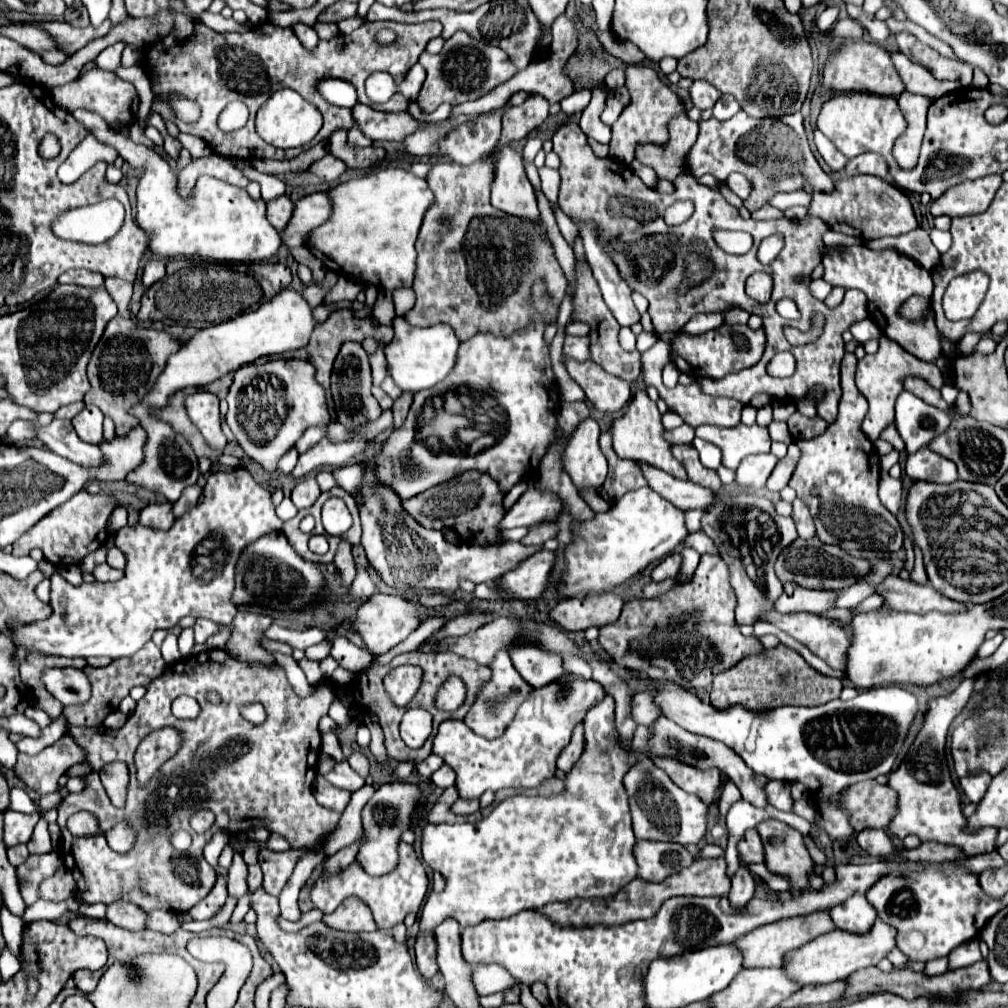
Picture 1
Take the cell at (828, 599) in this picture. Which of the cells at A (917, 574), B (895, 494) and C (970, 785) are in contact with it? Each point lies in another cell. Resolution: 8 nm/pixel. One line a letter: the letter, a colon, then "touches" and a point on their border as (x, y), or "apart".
A: apart
B: apart
C: apart

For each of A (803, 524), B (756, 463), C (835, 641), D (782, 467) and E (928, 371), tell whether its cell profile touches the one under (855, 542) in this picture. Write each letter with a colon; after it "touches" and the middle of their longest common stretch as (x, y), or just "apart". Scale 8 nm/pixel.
A: touches (810, 513)
B: apart
C: apart
D: touches (797, 462)
E: touches (867, 404)

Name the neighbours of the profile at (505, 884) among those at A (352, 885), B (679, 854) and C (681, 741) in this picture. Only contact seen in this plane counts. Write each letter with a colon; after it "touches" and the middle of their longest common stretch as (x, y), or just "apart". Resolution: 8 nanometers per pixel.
A: touches (423, 901)
B: touches (636, 859)
C: touches (679, 758)

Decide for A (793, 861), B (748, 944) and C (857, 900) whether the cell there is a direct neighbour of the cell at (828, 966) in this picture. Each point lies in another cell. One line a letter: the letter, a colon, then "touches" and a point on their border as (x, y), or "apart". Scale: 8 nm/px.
A: apart
B: touches (806, 943)
C: touches (857, 931)

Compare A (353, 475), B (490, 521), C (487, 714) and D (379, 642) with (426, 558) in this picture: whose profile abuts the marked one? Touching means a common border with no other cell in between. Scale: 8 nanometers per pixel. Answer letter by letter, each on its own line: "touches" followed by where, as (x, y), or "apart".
A: touches (361, 480)
B: touches (417, 518)
C: apart
D: touches (399, 590)

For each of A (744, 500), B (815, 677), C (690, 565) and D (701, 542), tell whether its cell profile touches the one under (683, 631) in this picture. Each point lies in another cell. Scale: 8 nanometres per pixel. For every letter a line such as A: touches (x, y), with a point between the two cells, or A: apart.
A: touches (729, 572)
B: touches (734, 666)
C: touches (696, 567)
D: touches (710, 554)

